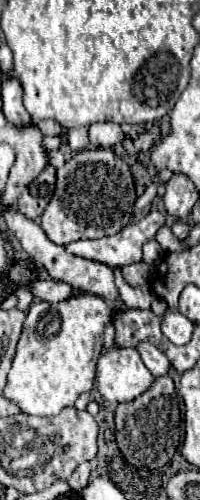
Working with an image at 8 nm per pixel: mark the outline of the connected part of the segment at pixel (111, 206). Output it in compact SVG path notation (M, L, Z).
M86 149L74 153L70 161L56 169L56 189L42 213L42 229L56 245L68 245L78 239L100 239L122 231L134 213L144 211L157 196L157 186L151 183L136 199L134 177L126 161L114 149Z

